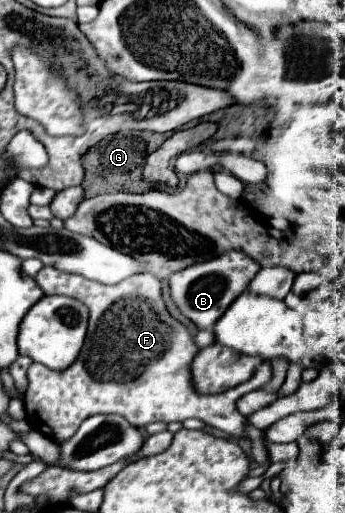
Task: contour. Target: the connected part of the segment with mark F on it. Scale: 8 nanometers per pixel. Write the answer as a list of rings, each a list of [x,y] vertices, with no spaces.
[[[42,267],[34,281],[44,295],[74,297],[90,309],[86,341],[78,359],[66,371],[54,371],[42,367],[42,363],[32,363],[28,369],[24,405],[34,431],[50,439],[66,439],[78,431],[84,419],[118,413],[134,427],[144,427],[152,421],[170,423],[196,417],[232,437],[244,435],[246,417],[236,411],[236,401],[244,393],[260,389],[270,379],[270,363],[260,363],[246,385],[236,385],[230,393],[196,393],[190,381],[190,363],[198,347],[188,329],[168,315],[160,297],[162,283],[156,277],[134,275],[118,285],[102,285],[82,275]]]

